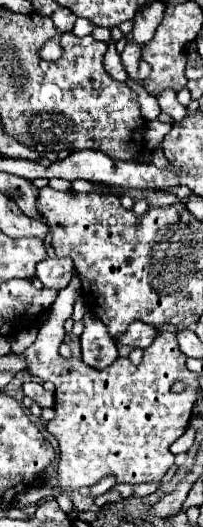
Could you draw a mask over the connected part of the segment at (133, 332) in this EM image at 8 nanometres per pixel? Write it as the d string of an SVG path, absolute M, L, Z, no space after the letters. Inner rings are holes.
M134 321L134 323L128 325L128 329L124 333L120 333L116 337L116 341L122 343L122 345L130 345L130 347L146 347L148 343L152 343L156 333L158 333L158 329L154 329L146 323Z

